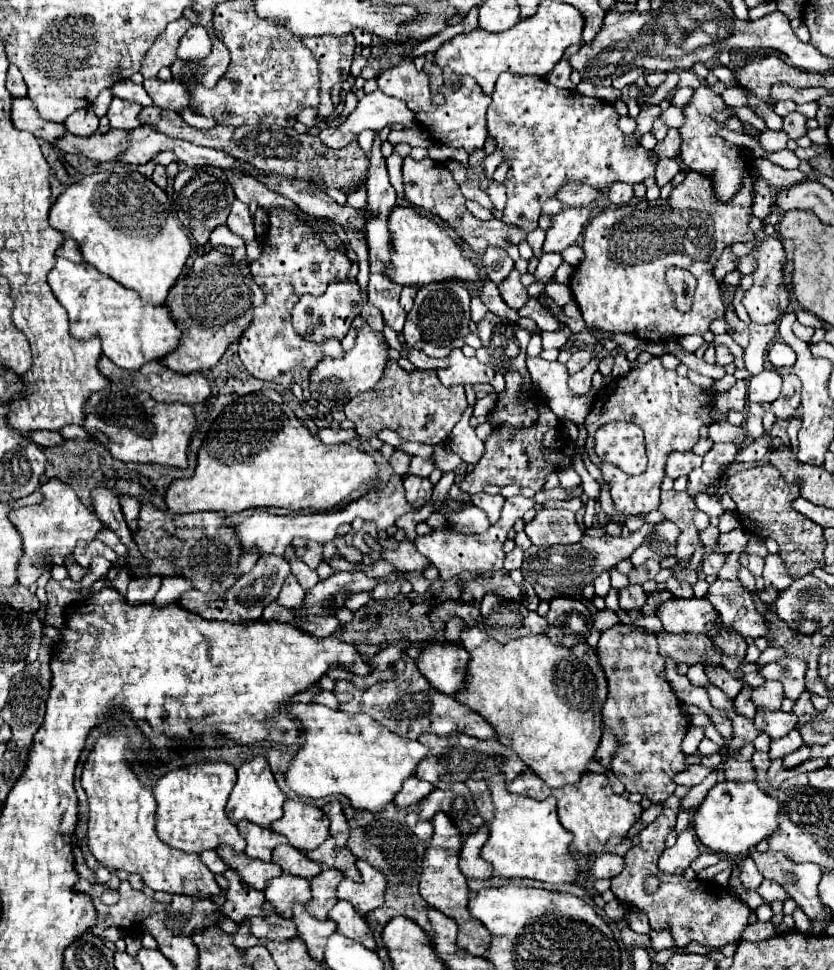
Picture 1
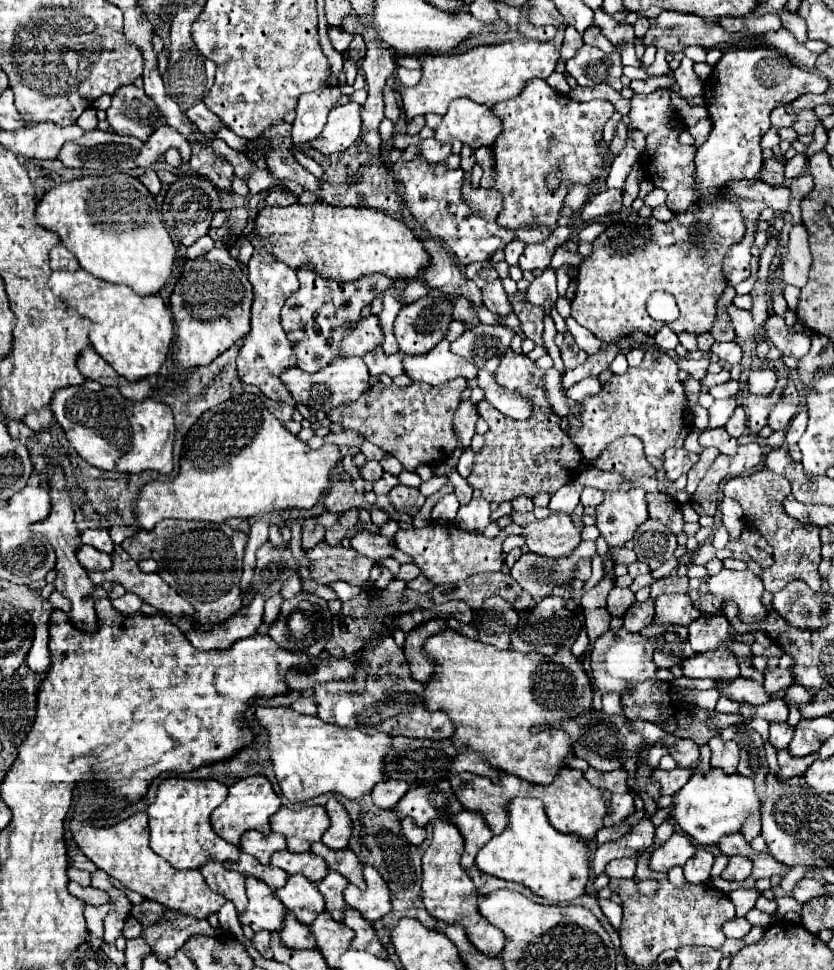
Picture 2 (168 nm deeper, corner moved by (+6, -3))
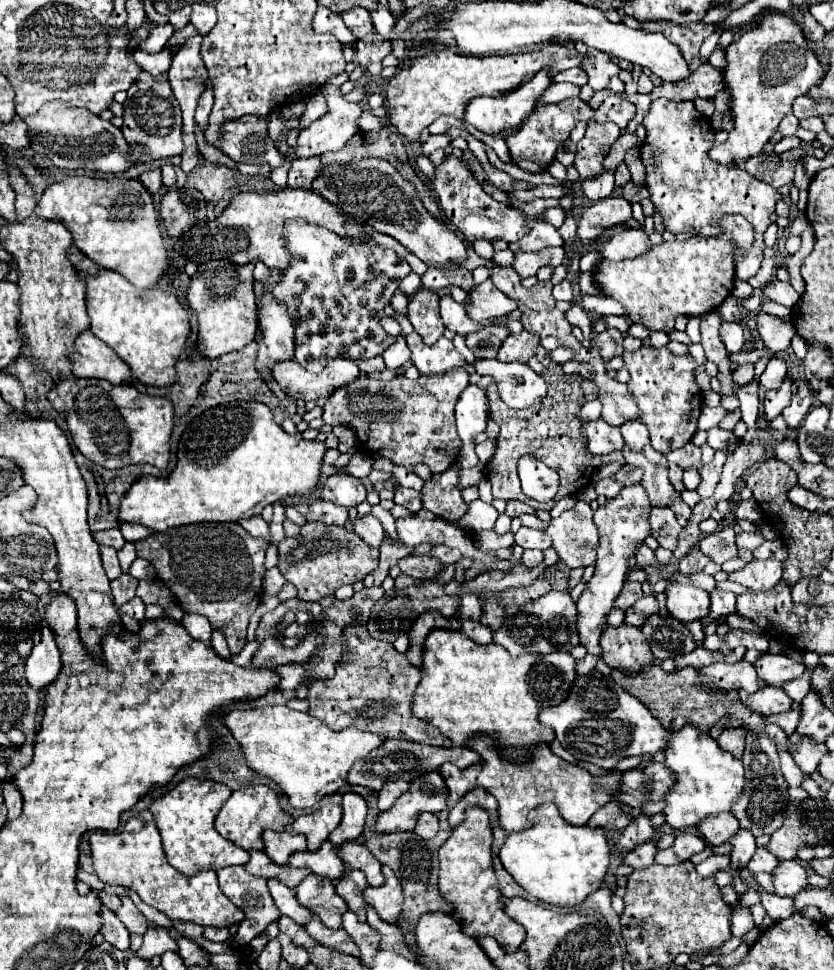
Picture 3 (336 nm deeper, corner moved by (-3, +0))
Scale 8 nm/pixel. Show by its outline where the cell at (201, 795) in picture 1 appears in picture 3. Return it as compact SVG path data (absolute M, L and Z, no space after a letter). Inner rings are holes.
M188 777L188 779L180 781L170 793L162 795L148 807L160 829L166 859L182 875L192 877L202 869L218 871L222 867L248 863L248 851L226 841L214 829L214 819L230 795L232 795L232 791L222 783Z

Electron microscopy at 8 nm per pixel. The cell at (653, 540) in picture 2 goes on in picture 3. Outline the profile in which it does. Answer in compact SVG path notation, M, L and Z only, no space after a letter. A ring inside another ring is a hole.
M662 507L652 509L652 513L650 513L650 527L652 527L652 535L658 539L660 547L674 551L682 527L678 525L676 515L672 513L672 509L670 507L666 507L666 509L662 509Z

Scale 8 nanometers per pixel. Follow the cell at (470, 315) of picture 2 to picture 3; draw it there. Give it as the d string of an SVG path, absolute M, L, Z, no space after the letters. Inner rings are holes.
M444 295L440 299L440 317L442 317L446 329L450 329L450 331L454 331L458 335L468 335L472 331L482 329L482 325L478 321L472 321L466 315L464 307L456 305L456 301L450 295Z

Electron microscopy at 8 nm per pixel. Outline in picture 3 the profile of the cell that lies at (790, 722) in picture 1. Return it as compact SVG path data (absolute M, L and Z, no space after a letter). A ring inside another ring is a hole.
M766 685L762 689L758 689L758 693L748 695L748 693L740 693L740 699L746 707L750 707L750 711L756 711L760 715L774 715L774 713L784 713L792 707L792 699L784 693L782 687L772 687Z

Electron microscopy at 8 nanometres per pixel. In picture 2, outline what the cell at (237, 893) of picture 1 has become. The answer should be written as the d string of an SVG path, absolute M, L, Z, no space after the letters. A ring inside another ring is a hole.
M247 878L245 888L249 904L247 910L239 914L241 926L251 926L253 932L259 930L275 932L277 928L281 928L285 906L273 896L273 890L265 882L255 878Z

